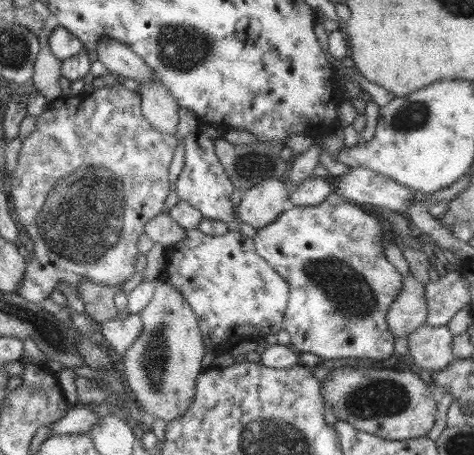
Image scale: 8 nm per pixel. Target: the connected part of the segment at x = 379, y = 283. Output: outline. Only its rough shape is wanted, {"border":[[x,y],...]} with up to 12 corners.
{"border":[[332,192],[256,252],[289,284],[290,346],[393,356],[388,223]]}

